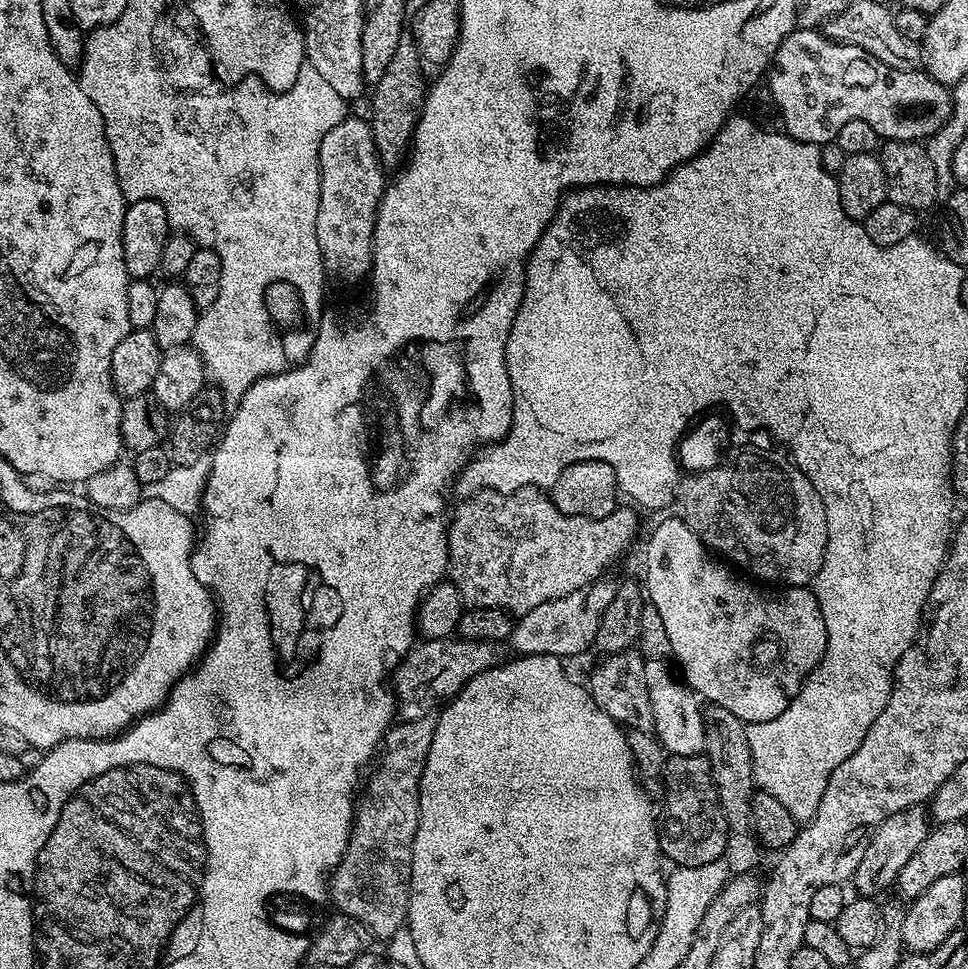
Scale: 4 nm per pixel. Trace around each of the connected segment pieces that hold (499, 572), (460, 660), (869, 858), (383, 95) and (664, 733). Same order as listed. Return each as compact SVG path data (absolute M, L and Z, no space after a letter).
M520 488L517 492L473 492L464 498L460 505L455 505L454 511L450 516L448 525L448 576L450 583L460 592L465 605L474 608L497 608L509 614L523 614L534 610L534 606L542 606L542 602L550 602L558 598L566 598L566 594L581 592L583 588L601 579L605 575L604 568L608 568L620 555L624 548L632 544L632 539L636 536L636 527L640 520L636 517L637 509L632 506L617 506L613 512L606 514L606 518L582 518L581 516L571 516L558 510L558 506L553 502L551 495L547 491L539 488Z
M449 638L417 643L410 651L404 653L394 672L399 719L417 720L423 716L433 715L441 705L459 694L466 682L470 682L470 678L496 667L496 651L497 645L487 644L481 640Z
M923 805L908 807L884 819L872 832L864 846L854 877L857 890L855 893L864 898L874 898L886 888L891 889L903 866L906 866L914 851L918 850L918 846L928 837L929 831L930 816Z
M405 34L398 42L398 50L394 50L394 58L390 58L386 70L382 70L382 78L374 82L373 88L376 89L372 92L370 123L376 143L376 152L385 169L395 169L409 155L412 147L412 135L416 133L426 95L423 67L425 68L425 65L420 59L419 50L416 49L416 41L411 35Z
M662 660L644 661L646 686L650 690L650 710L654 714L654 735L664 747L665 753L673 756L699 756L704 751L704 714L701 701L668 666Z

